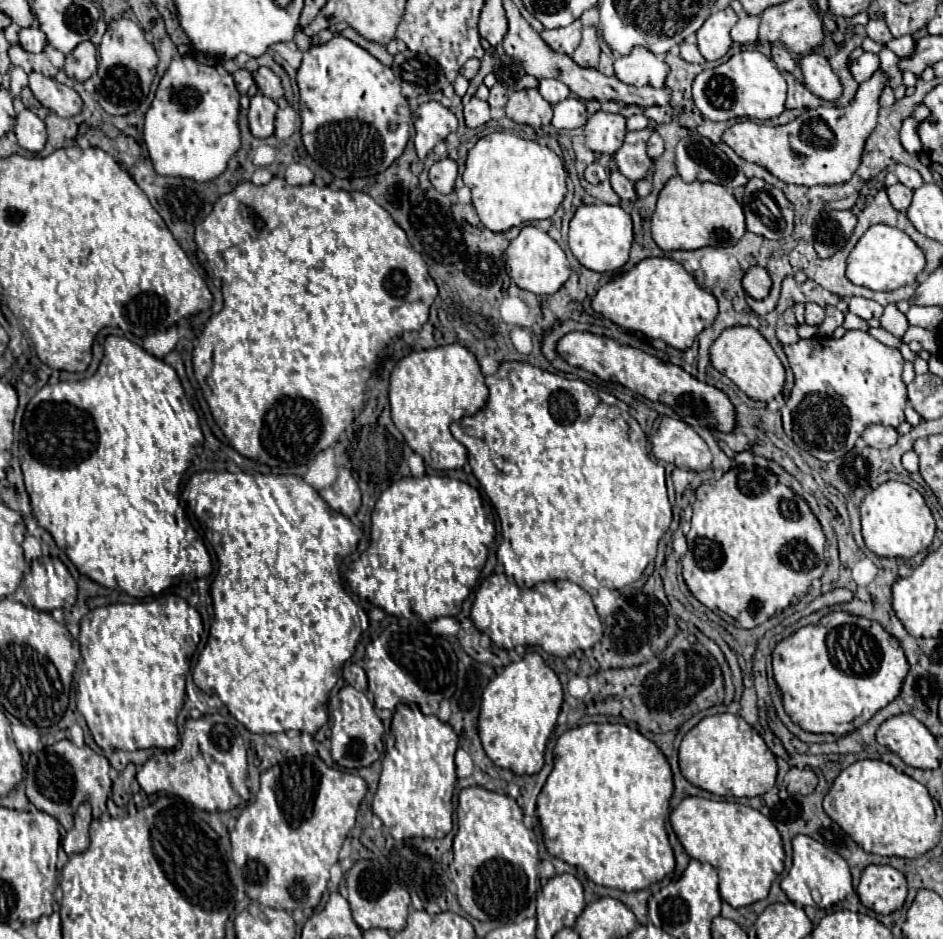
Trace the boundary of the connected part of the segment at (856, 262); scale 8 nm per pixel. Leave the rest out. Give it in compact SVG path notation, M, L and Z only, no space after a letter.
M872 225L856 243L848 257L846 277L854 285L862 285L874 291L892 291L902 285L916 283L918 275L926 267L926 257L922 249L900 229L890 225Z

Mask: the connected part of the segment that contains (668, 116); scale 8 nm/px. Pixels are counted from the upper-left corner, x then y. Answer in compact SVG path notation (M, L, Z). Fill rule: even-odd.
M652 106L644 111L644 115L654 123L668 123L672 120L672 109L670 106Z

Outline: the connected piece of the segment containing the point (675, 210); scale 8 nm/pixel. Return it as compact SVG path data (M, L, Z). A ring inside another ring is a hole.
M674 175L658 195L656 211L652 215L652 239L662 251L728 247L734 245L744 233L746 225L742 207L722 185L706 181L686 183Z

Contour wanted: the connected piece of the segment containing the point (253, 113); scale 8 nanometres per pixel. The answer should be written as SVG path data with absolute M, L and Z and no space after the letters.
M254 95L250 99L250 109L248 109L248 121L250 121L250 131L254 137L270 137L274 135L274 117L276 117L278 105L264 97L264 95Z

